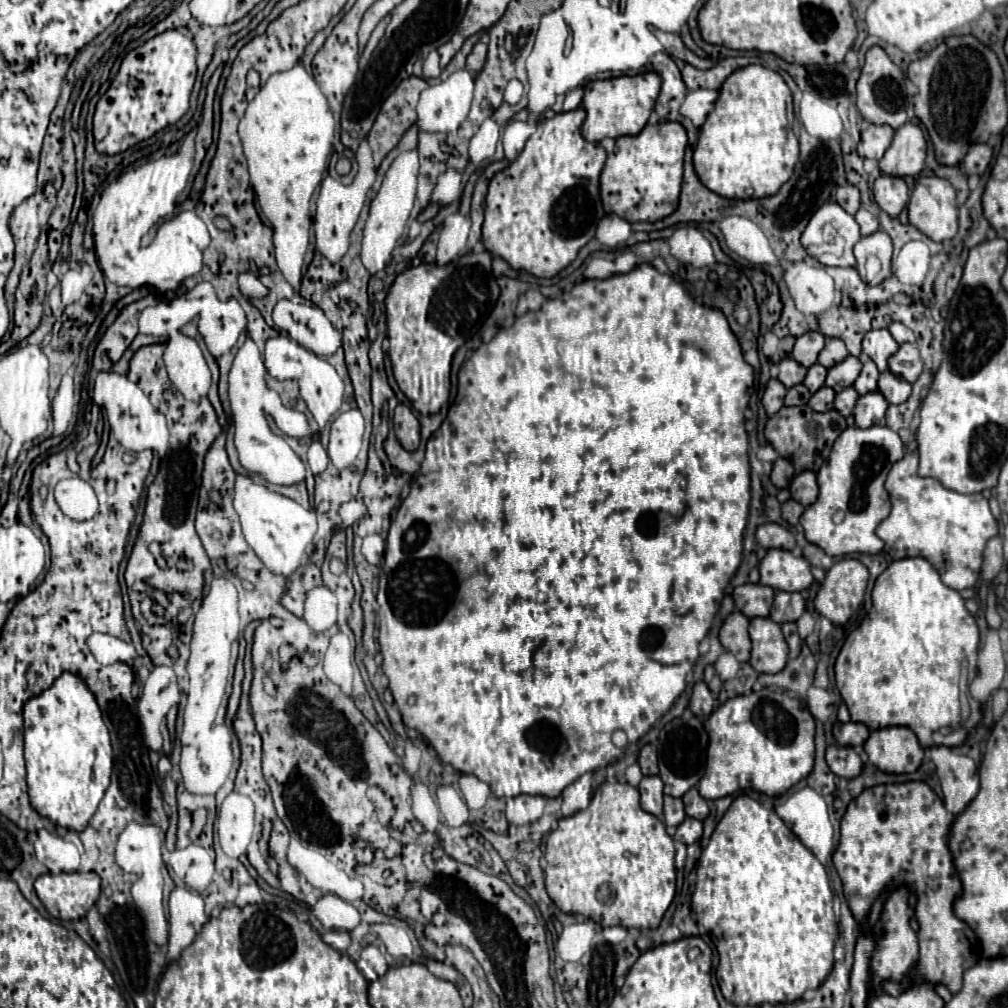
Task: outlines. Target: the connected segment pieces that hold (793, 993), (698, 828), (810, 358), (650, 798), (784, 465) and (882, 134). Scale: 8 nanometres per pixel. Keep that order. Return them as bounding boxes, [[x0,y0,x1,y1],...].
[[692,795,838,1005],[674,817,702,845],[790,331,824,369],[638,777,662,819],[770,457,796,489],[858,125,894,159]]

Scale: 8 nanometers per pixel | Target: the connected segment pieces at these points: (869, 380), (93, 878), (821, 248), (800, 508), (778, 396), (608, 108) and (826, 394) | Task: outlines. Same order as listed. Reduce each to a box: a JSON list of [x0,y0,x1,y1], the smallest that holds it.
[[854,359,880,395],[34,873,100,921],[802,201,860,267],[782,499,804,525],[762,379,786,417],[582,73,660,141],[808,387,836,413]]

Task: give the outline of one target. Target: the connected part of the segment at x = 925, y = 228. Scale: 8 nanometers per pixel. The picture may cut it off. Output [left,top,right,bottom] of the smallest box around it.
[908,177,958,241]

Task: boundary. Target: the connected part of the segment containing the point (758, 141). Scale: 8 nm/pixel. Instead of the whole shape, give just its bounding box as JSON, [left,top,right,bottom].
[694,65,798,199]

